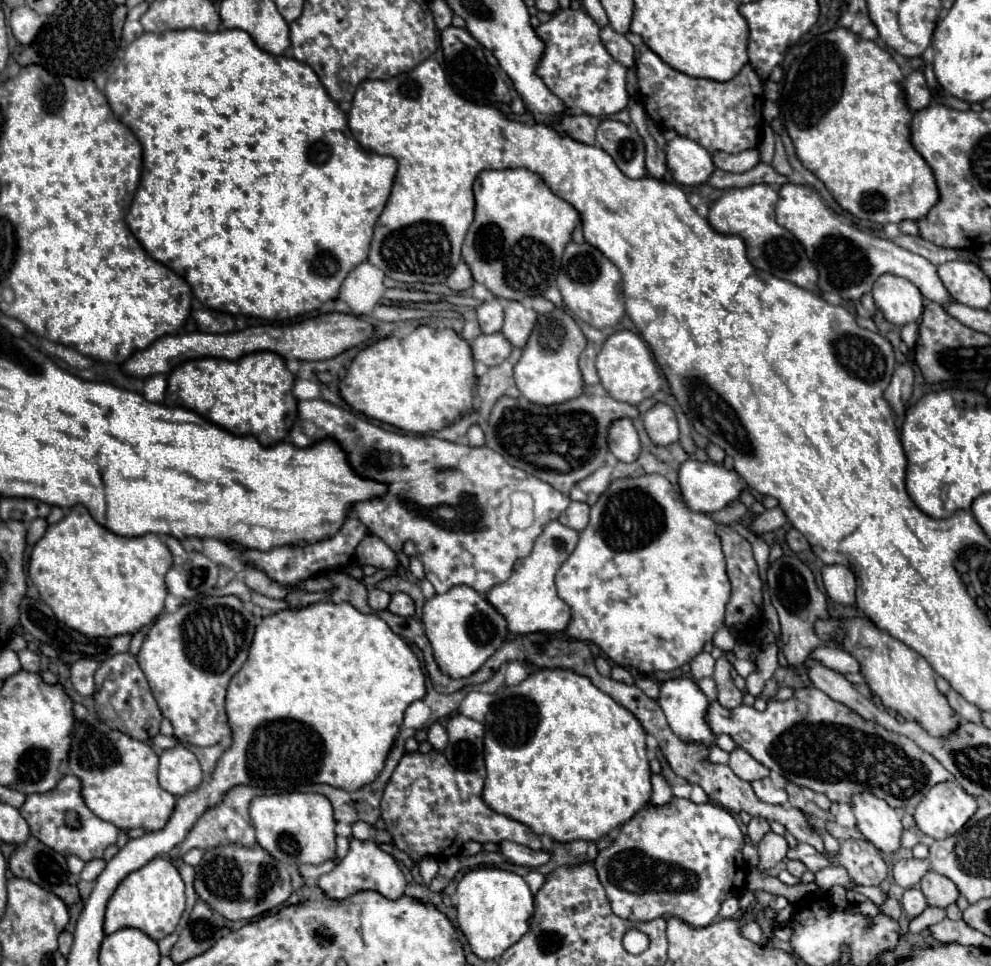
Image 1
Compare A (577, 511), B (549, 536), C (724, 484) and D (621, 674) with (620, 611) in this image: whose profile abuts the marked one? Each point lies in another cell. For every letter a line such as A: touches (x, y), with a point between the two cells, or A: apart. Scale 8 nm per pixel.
A: touches (588, 520)
B: touches (556, 588)
C: touches (686, 505)
D: touches (623, 666)

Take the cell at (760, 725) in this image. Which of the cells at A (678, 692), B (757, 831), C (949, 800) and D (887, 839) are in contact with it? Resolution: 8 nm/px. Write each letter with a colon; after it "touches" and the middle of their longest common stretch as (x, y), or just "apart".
A: touches (706, 722)
B: apart
C: touches (929, 791)
D: touches (875, 796)

